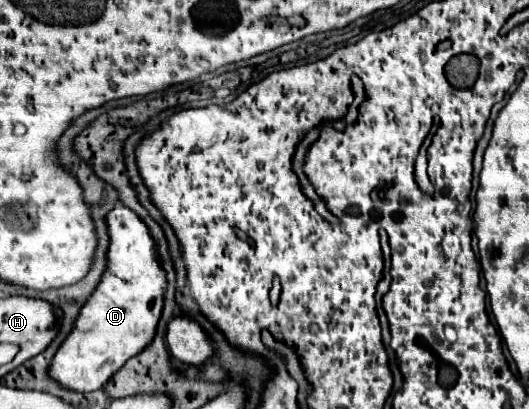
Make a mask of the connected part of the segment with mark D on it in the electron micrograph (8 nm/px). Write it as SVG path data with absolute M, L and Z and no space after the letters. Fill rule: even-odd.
M116 205L106 215L106 227L110 237L106 251L108 265L48 369L48 375L60 387L76 393L102 389L128 357L138 355L152 341L164 305L166 277L156 259L148 227L124 205Z

